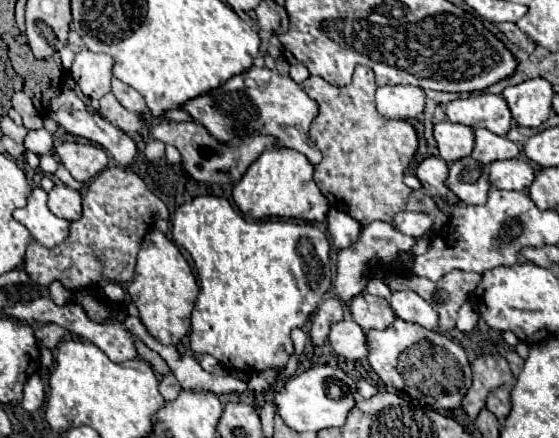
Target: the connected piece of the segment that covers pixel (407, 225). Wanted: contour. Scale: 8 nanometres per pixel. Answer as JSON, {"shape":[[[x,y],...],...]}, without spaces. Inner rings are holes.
{"shape":[[[399,212],[393,220],[395,228],[413,238],[425,236],[433,228],[433,218],[425,212]]]}

